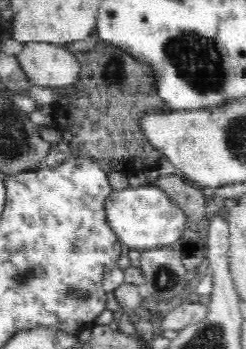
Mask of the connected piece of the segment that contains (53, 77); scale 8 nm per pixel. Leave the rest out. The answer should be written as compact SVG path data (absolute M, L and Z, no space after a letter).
M44 42L24 43L16 55L22 69L34 85L56 88L75 85L81 66L74 52L63 45Z

